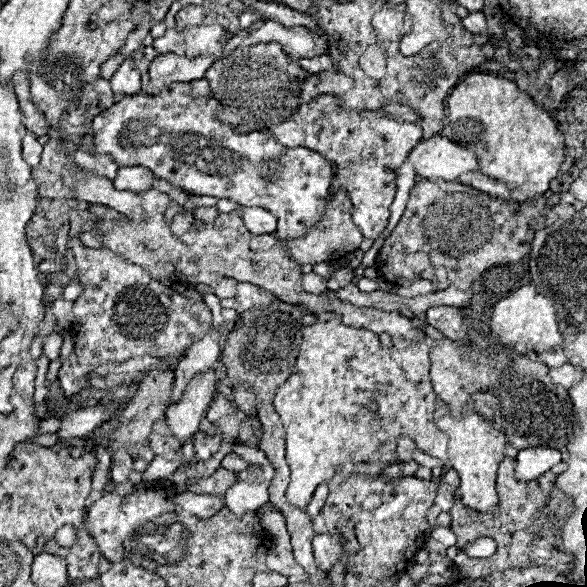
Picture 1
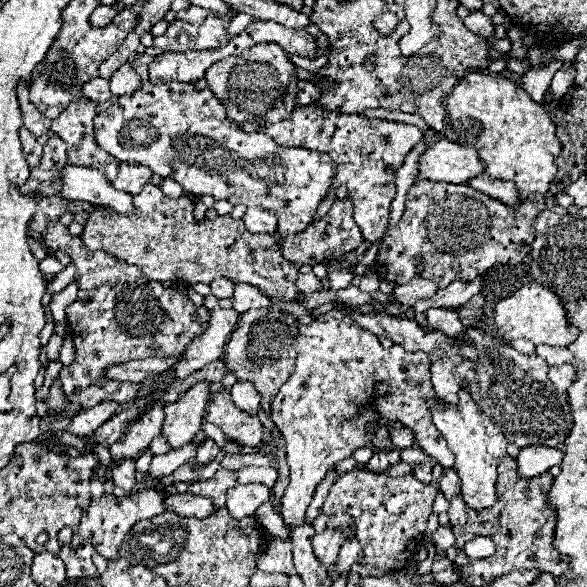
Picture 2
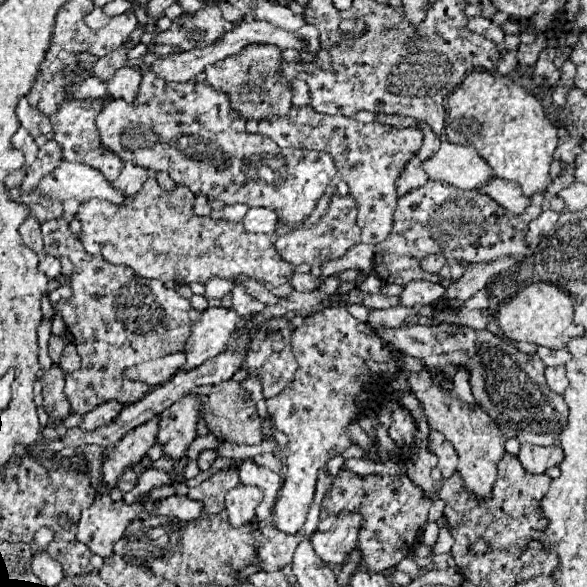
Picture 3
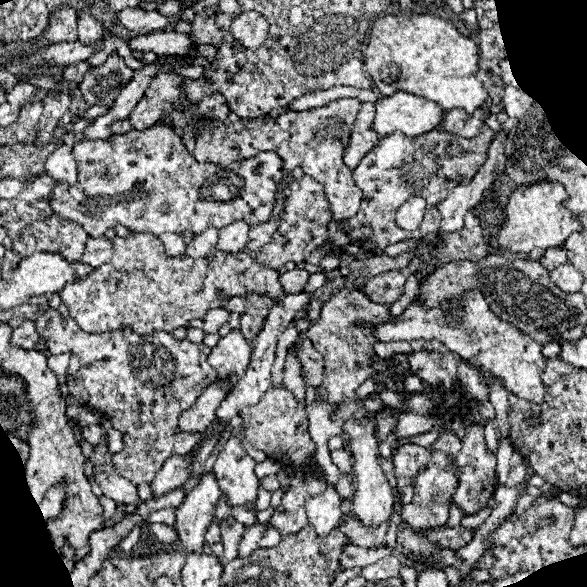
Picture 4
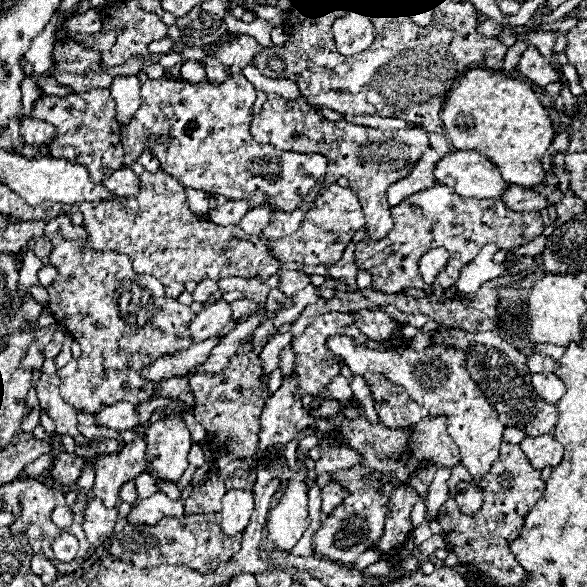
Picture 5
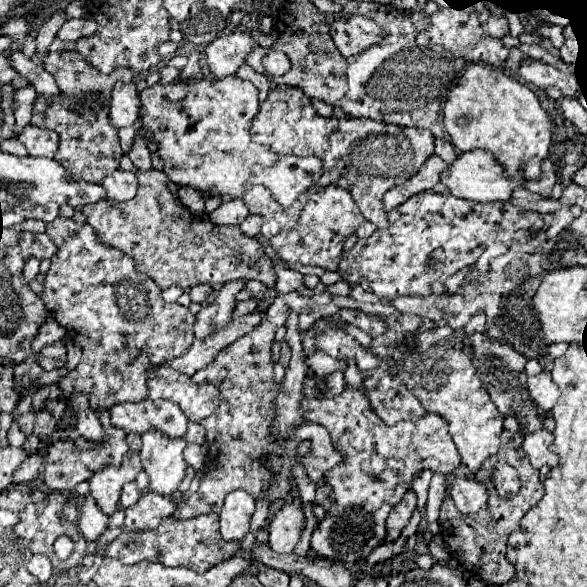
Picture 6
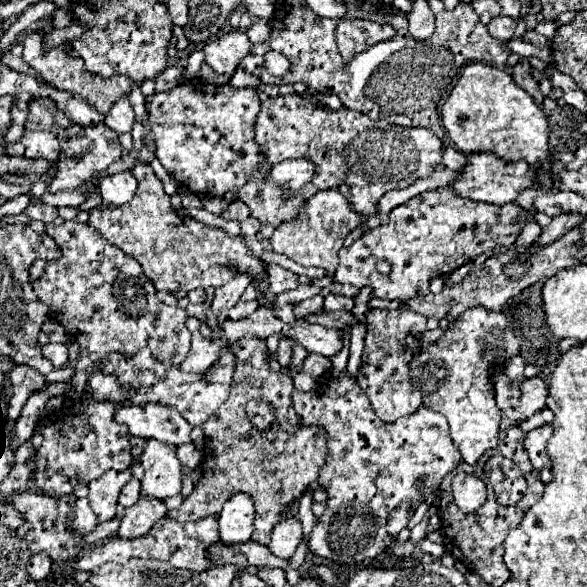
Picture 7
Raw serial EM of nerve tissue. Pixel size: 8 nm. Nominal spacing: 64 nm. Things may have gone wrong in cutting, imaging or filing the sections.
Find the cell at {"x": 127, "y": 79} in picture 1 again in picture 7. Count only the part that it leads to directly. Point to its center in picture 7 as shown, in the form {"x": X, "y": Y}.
{"x": 121, "y": 118}

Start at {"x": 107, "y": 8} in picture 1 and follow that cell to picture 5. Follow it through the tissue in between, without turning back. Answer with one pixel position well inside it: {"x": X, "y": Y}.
{"x": 91, "y": 22}

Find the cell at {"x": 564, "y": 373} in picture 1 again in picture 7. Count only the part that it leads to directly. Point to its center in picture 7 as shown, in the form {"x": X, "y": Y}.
{"x": 535, "y": 392}

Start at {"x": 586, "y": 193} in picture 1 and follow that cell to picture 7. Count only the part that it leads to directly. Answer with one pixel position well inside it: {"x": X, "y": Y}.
{"x": 560, "y": 226}

